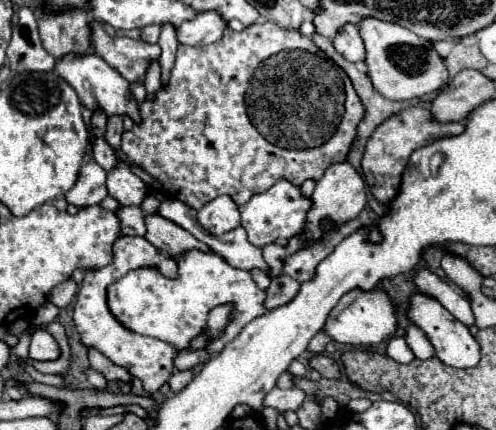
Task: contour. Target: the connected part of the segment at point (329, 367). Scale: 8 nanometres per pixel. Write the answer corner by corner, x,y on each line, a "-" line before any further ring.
315,355
311,359
311,367
317,369
323,377
327,379
339,379
341,377
341,371
339,371
339,365
331,359
331,357
325,357
325,355

